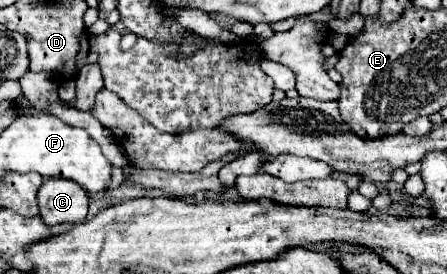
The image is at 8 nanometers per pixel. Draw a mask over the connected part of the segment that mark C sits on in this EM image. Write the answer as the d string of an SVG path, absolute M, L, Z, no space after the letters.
M46 179L38 189L40 217L46 225L84 221L88 201L88 193L70 179Z

